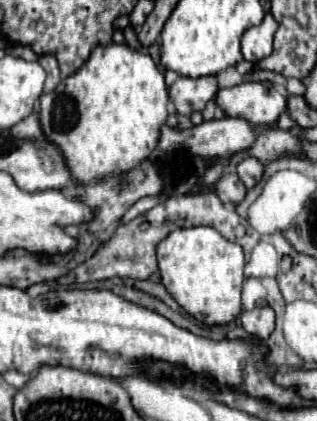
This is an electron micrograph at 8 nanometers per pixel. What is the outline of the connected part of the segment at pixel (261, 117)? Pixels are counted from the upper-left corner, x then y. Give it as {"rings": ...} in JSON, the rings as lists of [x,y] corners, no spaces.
{"rings":[[[242,82],[232,88],[220,88],[214,102],[226,116],[244,116],[256,126],[272,126],[278,116],[286,112],[286,96],[260,82]]]}

